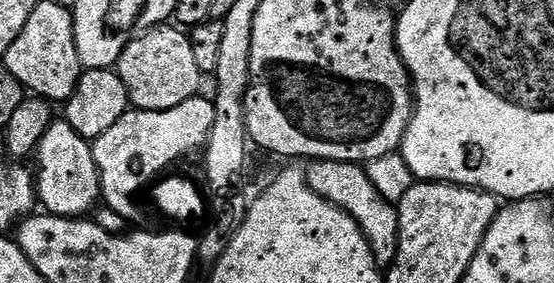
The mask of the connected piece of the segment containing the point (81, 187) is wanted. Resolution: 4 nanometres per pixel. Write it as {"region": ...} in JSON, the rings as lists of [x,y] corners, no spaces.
{"region":[[[64,120],[51,122],[48,132],[44,132],[38,145],[37,158],[36,198],[45,213],[61,218],[82,218],[99,205],[102,177],[98,174],[93,145],[80,137],[68,123]]]}

